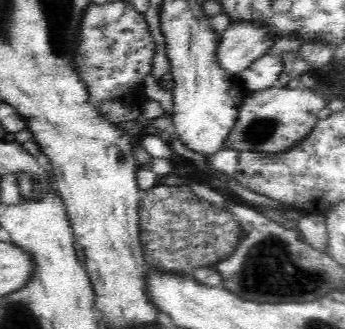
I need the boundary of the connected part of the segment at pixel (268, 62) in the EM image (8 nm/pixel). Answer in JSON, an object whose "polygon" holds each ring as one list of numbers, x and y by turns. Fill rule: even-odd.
{"polygon":[[267,53,239,73,246,95,277,85,279,74,284,71,282,57]]}

